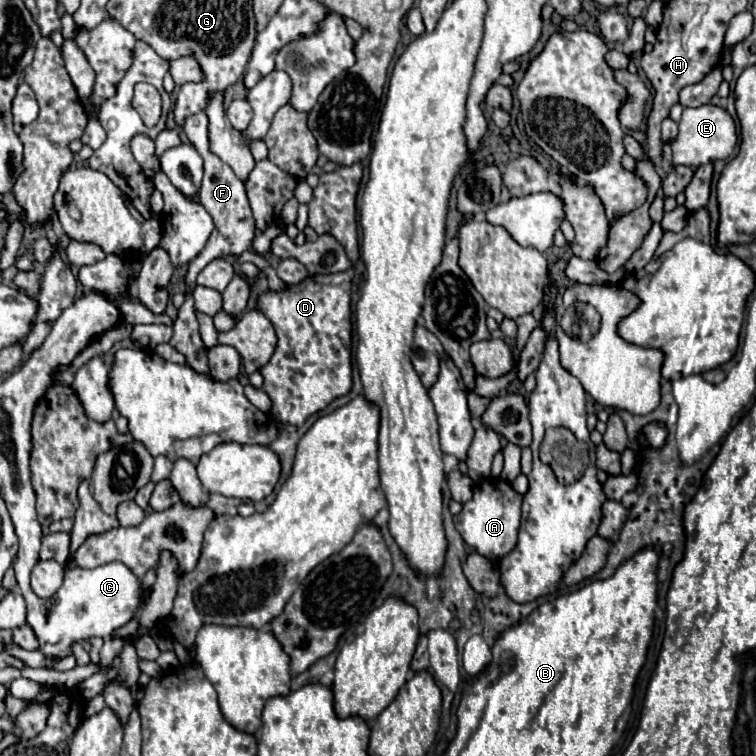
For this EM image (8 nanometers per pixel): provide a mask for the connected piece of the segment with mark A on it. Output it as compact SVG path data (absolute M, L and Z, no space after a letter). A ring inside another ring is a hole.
M488 478L484 480L484 484L476 486L472 500L462 506L462 512L458 516L454 516L454 524L470 548L480 552L488 560L498 562L516 546L520 514L522 514L520 506L522 506L522 496L506 480Z

